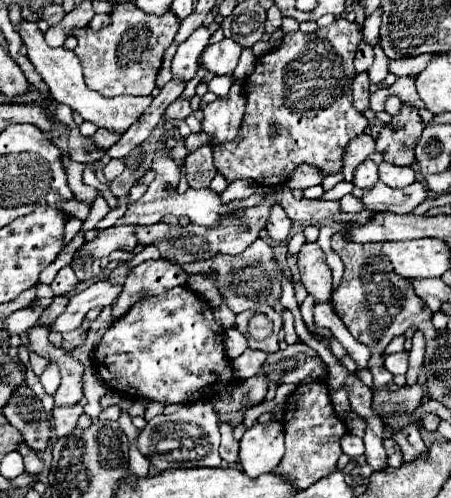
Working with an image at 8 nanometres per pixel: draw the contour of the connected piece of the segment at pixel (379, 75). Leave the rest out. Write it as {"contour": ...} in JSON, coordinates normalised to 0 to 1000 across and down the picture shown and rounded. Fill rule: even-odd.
{"contour":[[[836,88],[827,100],[831,100],[831,124],[827,124],[827,133],[814,141],[814,149],[818,149],[823,169],[840,169],[840,165],[849,165],[849,161],[854,161],[854,153],[863,149],[863,141],[858,141],[863,116],[854,112],[854,104],[845,100],[845,92],[840,92],[840,88]]]}

